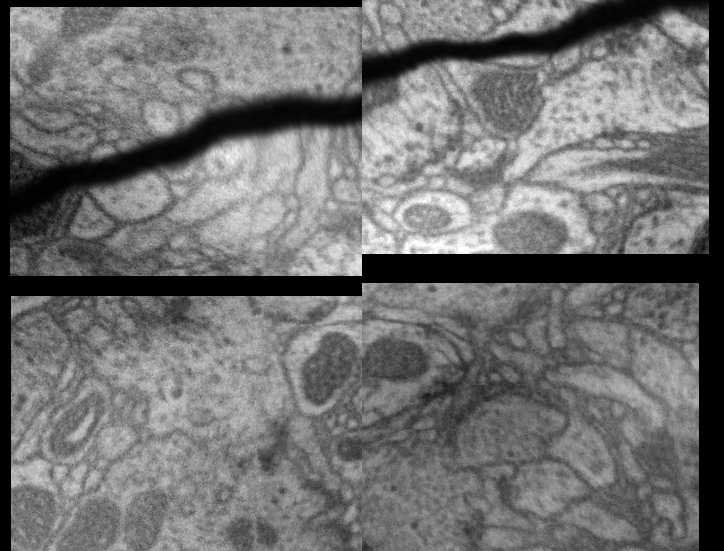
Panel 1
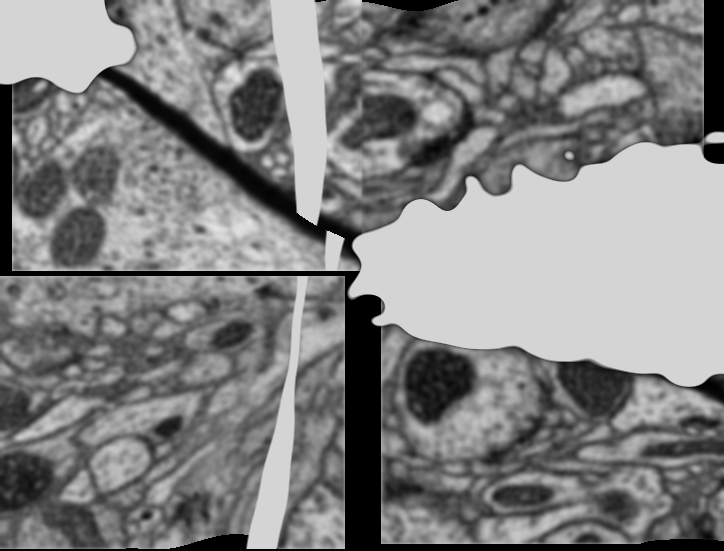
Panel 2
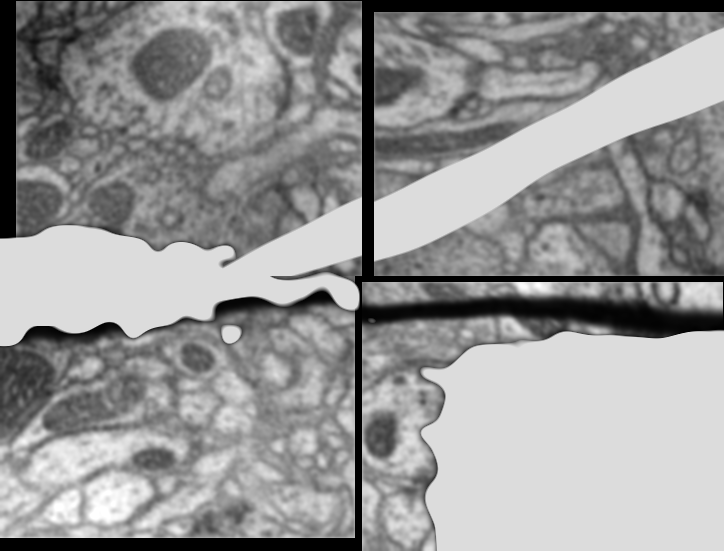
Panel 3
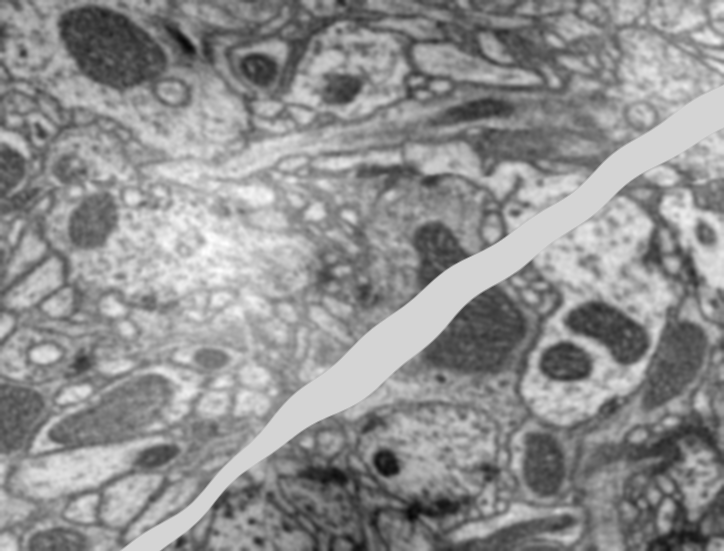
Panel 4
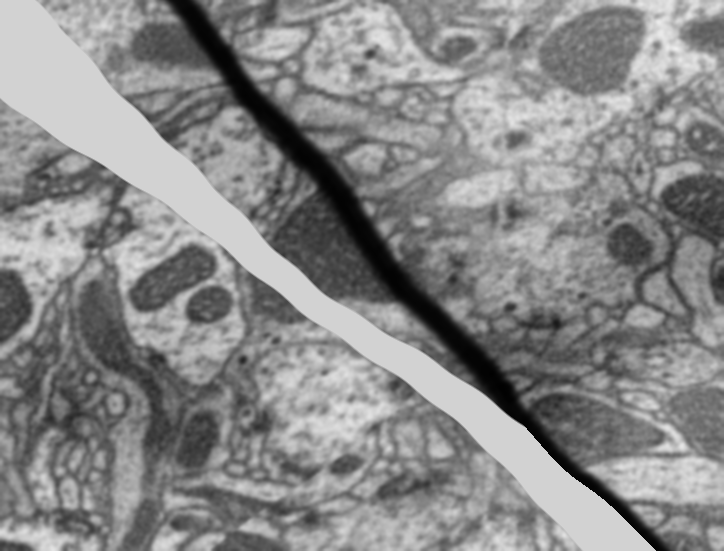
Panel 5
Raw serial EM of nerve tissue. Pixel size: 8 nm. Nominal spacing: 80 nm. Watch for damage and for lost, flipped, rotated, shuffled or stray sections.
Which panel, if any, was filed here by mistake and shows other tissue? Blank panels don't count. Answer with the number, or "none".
none

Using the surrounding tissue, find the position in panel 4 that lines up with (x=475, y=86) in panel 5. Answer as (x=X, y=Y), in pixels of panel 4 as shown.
(x=232, y=101)

